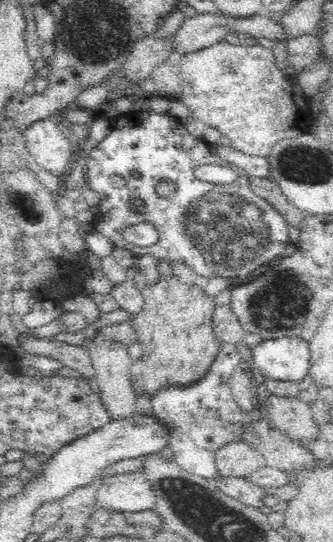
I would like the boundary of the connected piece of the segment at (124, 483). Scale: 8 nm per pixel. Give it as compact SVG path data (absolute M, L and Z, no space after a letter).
M144 471L106 477L95 498L98 507L122 513L154 510L157 500Z

